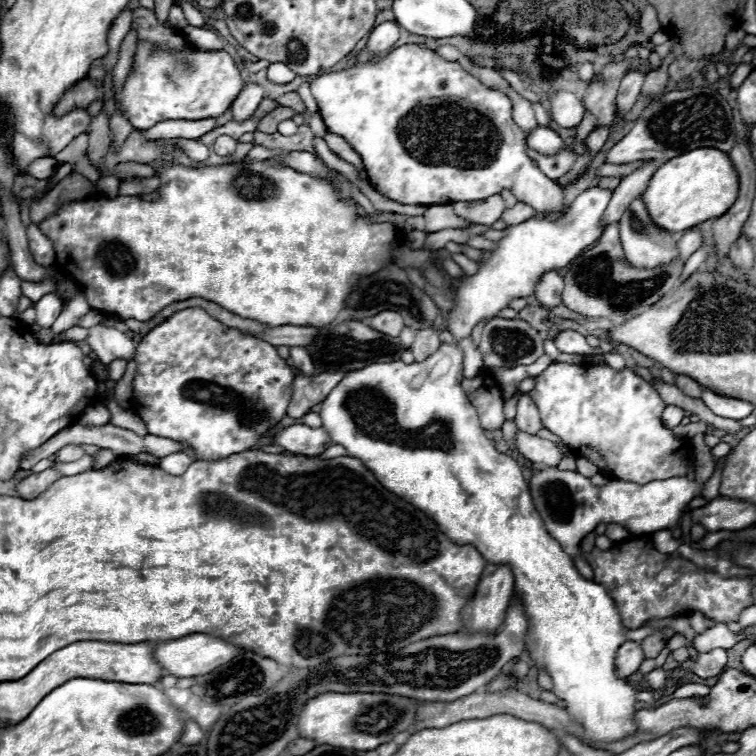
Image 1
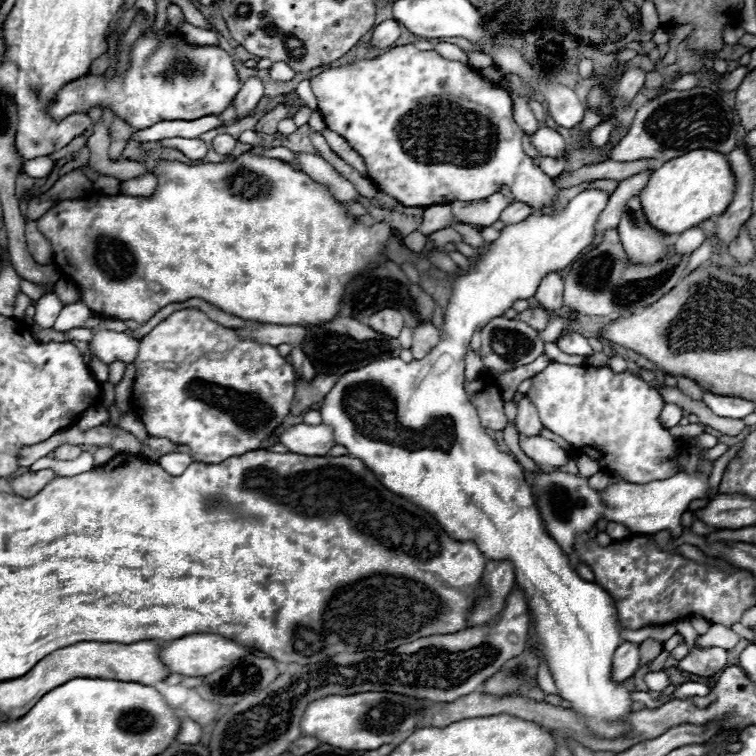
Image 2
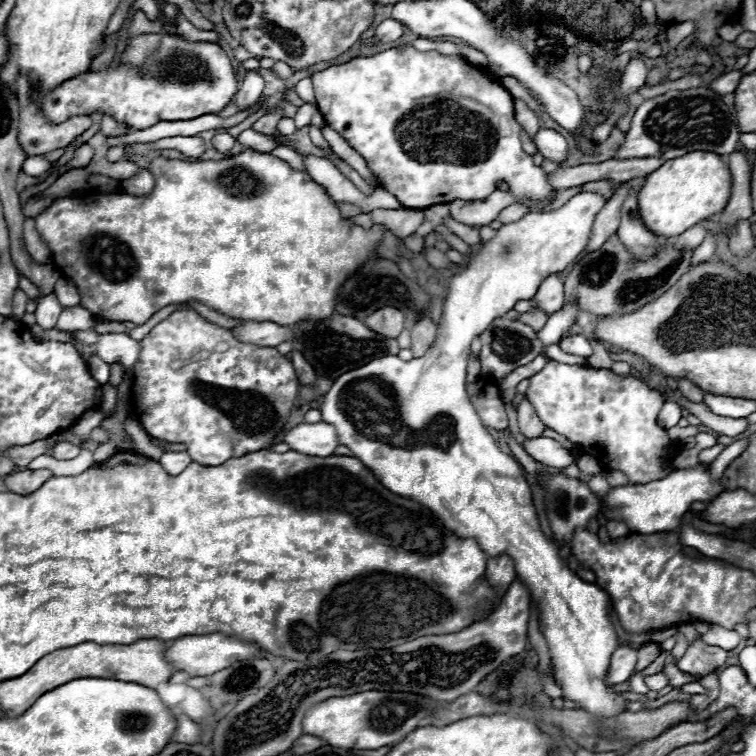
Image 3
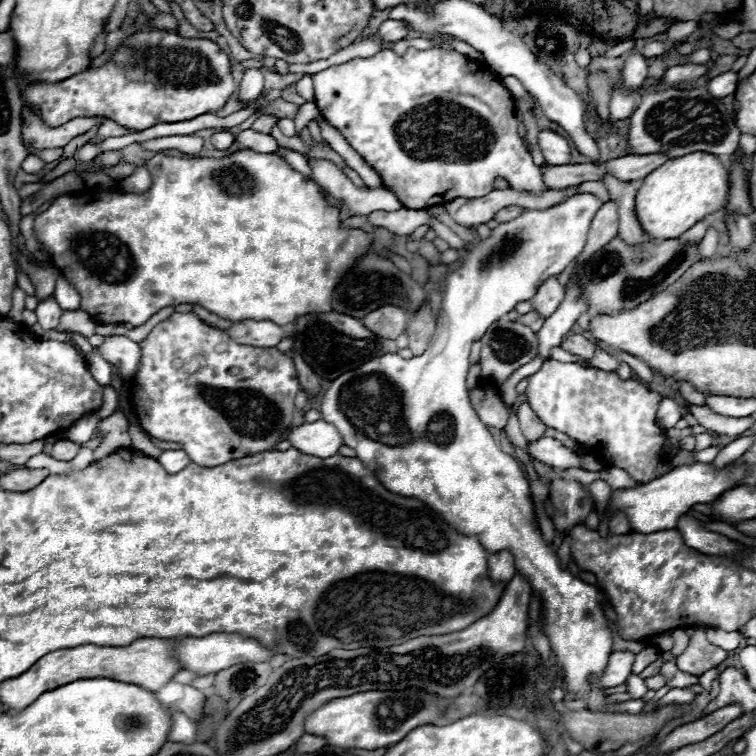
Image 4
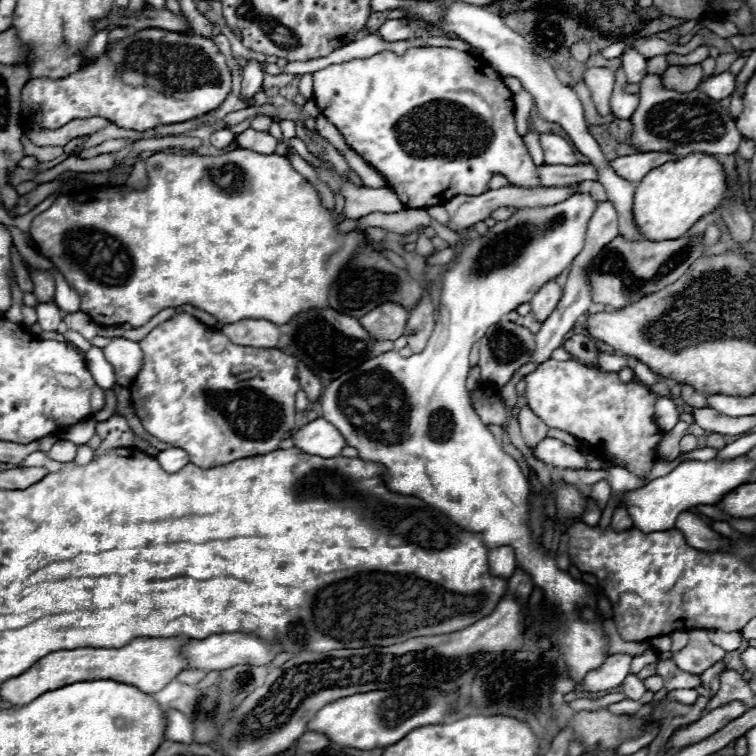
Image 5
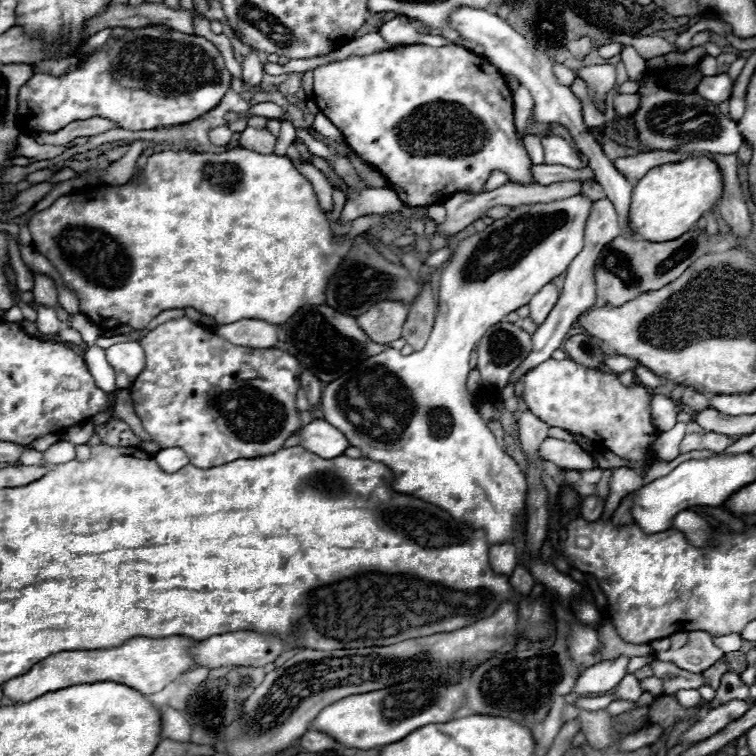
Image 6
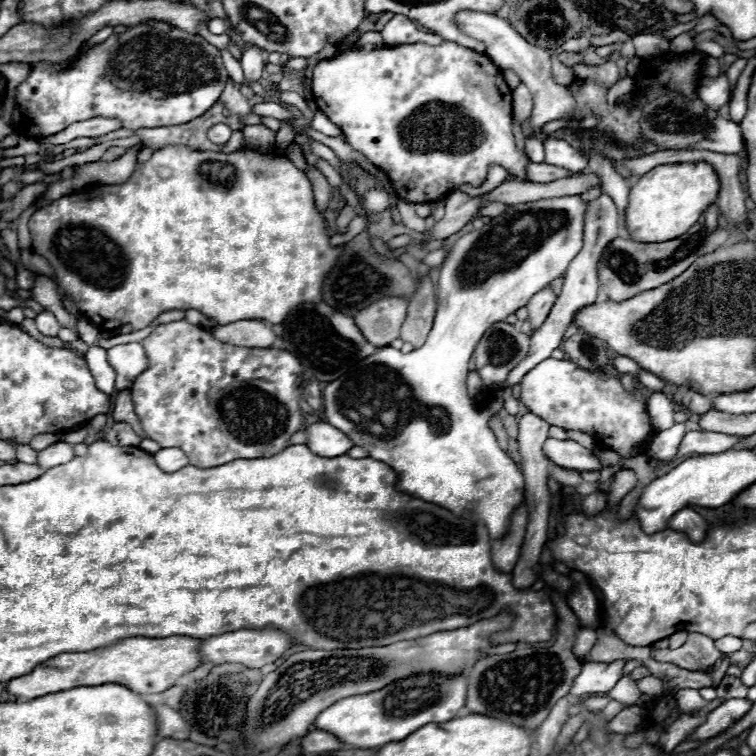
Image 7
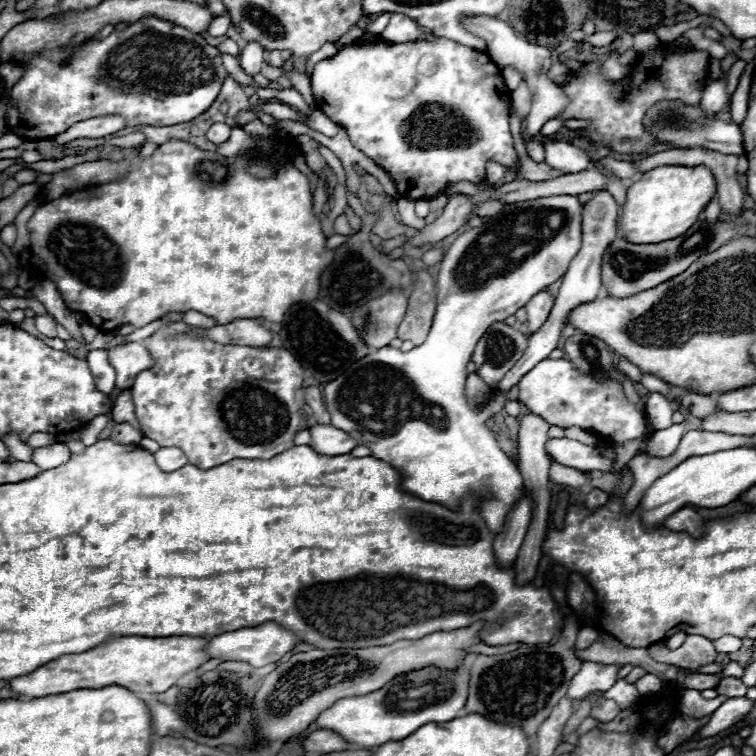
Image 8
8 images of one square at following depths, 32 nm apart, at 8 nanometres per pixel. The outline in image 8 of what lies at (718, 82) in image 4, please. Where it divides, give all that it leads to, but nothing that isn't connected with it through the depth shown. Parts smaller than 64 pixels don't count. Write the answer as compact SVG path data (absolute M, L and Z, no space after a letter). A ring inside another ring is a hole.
M708 78L702 88L702 106L706 114L714 114L722 110L728 104L728 94L726 94L726 78L712 80Z

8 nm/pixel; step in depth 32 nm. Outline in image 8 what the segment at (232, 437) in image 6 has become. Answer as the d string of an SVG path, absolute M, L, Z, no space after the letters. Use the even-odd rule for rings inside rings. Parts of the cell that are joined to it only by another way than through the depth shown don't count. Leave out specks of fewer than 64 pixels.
M172 322L144 340L144 346L154 358L154 366L138 374L130 388L144 436L156 440L160 446L184 450L190 464L202 470L234 458L272 458L294 446L294 434L308 428L308 414L302 410L304 368L300 362L282 348L218 344L206 336L194 336L190 330L190 324Z

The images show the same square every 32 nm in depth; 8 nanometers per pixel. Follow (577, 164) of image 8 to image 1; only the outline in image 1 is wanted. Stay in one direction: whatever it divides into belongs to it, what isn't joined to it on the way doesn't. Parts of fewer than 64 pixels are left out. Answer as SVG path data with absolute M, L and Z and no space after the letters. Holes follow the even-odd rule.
M536 126L528 134L526 142L532 150L536 150L540 154L546 154L546 156L552 156L552 154L556 154L558 150L564 148L564 140L554 130L550 130L546 126Z

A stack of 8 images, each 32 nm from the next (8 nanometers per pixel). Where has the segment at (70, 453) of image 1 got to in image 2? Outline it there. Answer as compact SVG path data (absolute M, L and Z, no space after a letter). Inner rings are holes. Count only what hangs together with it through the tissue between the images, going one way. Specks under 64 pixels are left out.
M60 446L60 450L56 450L56 454L52 454L52 458L56 460L74 460L82 454L80 446Z

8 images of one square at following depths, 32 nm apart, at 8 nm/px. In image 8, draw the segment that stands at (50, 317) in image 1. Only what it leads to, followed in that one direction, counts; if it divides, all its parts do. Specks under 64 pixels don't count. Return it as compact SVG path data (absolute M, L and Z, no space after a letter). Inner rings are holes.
M42 314L42 316L36 316L36 328L40 334L44 336L50 336L54 338L56 336L56 320L50 316L50 314Z

